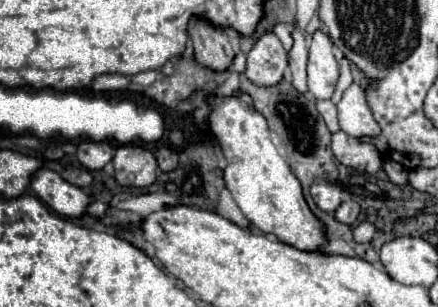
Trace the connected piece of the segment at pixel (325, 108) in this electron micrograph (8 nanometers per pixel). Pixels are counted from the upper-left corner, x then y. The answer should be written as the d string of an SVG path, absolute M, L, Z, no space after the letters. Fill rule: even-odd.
M316 101L316 105L318 105L318 111L320 111L320 115L324 117L324 121L326 121L326 125L328 125L328 129L334 133L334 131L338 131L338 121L336 121L336 105L332 103L332 101Z

